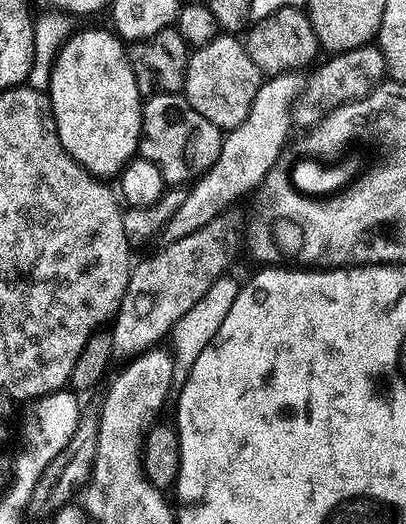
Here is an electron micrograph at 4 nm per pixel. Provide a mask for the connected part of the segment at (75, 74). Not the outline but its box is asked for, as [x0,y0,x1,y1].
[47,31,144,177]

